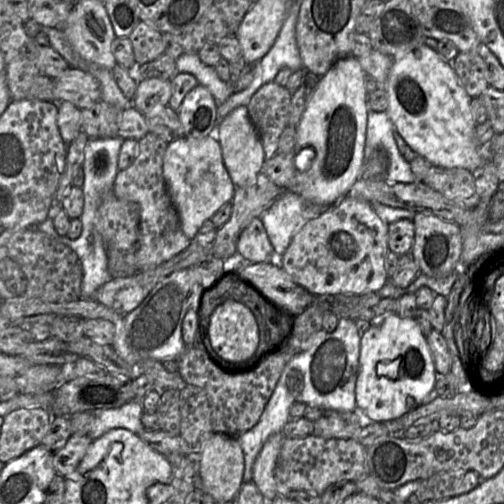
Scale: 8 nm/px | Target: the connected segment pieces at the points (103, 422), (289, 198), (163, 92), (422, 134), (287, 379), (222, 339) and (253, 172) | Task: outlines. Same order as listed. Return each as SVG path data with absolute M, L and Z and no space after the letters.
M128 402L119 408L98 409L91 412L94 415L94 423L88 435L92 439L97 439L115 428L127 429L136 434L145 430L141 421L144 412L141 402Z
M284 190L276 202L259 217L276 255L282 256L293 237L308 221L318 217L326 208L309 203L298 194Z
M151 78L138 82L135 96L131 101L133 107L145 114L153 108L167 106L171 94L170 80Z
M421 42L403 55L393 57L387 80L382 86L388 95L387 114L394 130L417 155L429 161L433 166L444 169L463 168L470 172L489 161L489 151L486 147L480 147L475 140L477 123L470 107L471 97L461 85L451 62L444 60L436 50Z
M339 318L337 327L333 332L328 333L322 329L316 333L313 339L309 339L307 342L307 347L287 363L258 423L236 437L244 454L243 483L252 481L252 468L265 442L270 436L281 432L285 424L291 419L290 408L293 403L300 402L306 405L319 406L325 410L358 411L355 402L355 383L358 374L360 337L355 321Z
M226 301L212 313L207 334L215 353L231 363L255 358L259 345L259 327L252 311L244 304Z
M239 106L231 111L219 124L215 132L220 142L224 165L236 187L251 186L257 175L263 172L265 154L259 133L253 124L247 106Z

